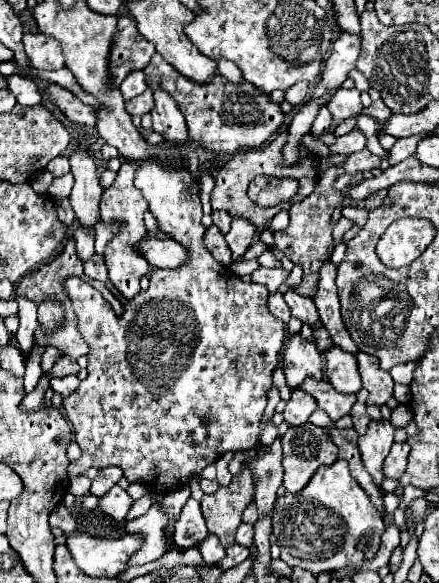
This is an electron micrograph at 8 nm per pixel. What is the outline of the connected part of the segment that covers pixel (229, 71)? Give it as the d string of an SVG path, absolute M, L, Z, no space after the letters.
M218 59L218 61L216 61L216 67L218 67L218 71L220 71L226 79L242 81L240 69L238 69L238 67L234 67L234 63L230 63L230 61L226 61L226 59Z

